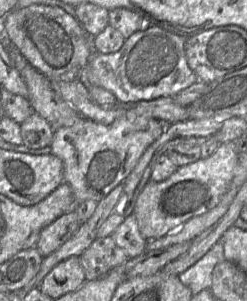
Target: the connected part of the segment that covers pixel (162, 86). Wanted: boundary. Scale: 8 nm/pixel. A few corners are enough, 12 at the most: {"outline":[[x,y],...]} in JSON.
{"outline":[[152,25],[94,53],[80,81],[118,103],[198,81],[186,38]]}

